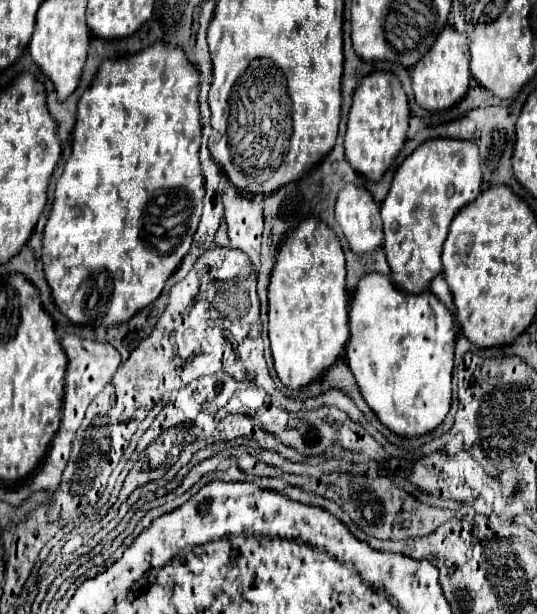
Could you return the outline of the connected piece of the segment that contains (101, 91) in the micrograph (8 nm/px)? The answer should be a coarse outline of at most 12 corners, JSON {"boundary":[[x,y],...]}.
{"boundary":[[200,72],[80,96],[42,262],[70,322],[160,296],[202,214]]}

